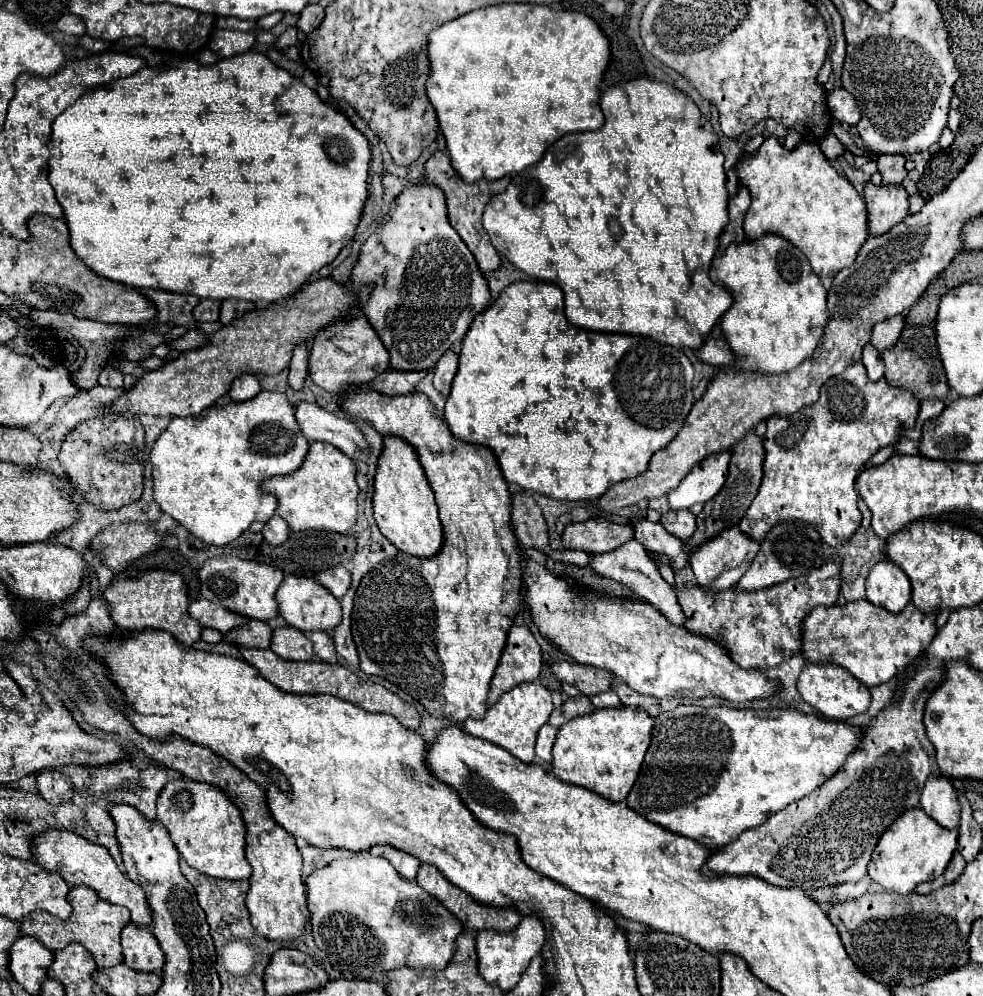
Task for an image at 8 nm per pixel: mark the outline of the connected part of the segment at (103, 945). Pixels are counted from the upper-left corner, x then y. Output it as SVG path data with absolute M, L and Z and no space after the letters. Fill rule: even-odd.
M76 886L68 892L68 902L72 904L72 914L68 920L58 920L52 918L48 912L36 912L30 914L28 918L22 920L20 934L22 936L32 936L38 942L42 942L48 950L56 952L66 948L72 942L82 944L92 956L94 962L100 968L110 968L118 966L122 962L122 944L120 944L120 932L126 924L130 924L130 912L122 906L114 906L110 902L102 902L94 890L86 886Z

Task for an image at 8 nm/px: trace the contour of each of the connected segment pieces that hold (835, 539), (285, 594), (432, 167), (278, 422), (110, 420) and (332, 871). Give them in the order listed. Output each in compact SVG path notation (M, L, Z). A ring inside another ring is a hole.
M858 362L844 370L844 374L838 374L830 378L822 388L820 388L820 400L814 404L804 406L800 412L782 418L770 418L766 422L766 434L764 434L764 476L760 490L750 504L748 512L740 520L740 530L756 540L758 544L764 540L764 536L780 522L788 520L800 520L806 524L816 526L818 534L828 546L840 546L846 544L852 534L860 528L862 512L858 510L856 504L856 488L854 488L854 478L856 470L860 470L880 448L892 444L898 440L898 430L900 426L912 428L916 418L918 418L920 402L914 398L912 392L898 390L886 384L882 378L880 382L868 382L864 366Z
M292 574L286 576L276 592L276 602L278 602L280 616L286 620L286 624L290 624L300 632L334 630L342 618L340 602L332 598L332 594L328 594L328 590L324 590L324 586L320 586L316 580L304 576L292 576Z
M436 154L432 156L426 164L424 164L424 182L438 186L444 194L446 194L446 204L448 204L448 220L450 224L458 230L460 238L466 242L466 246L470 248L470 252L474 254L478 266L482 272L490 272L500 268L500 256L494 250L494 246L488 240L488 234L482 226L482 212L486 202L492 198L494 194L494 182L488 180L480 180L474 184L466 184L462 182L462 178L454 172L454 168L450 166L450 158L446 154Z
M262 390L258 396L246 402L230 402L226 406L210 406L206 416L200 418L172 418L166 430L152 444L152 480L154 480L154 500L182 524L194 538L206 544L228 544L234 542L252 522L268 522L276 510L276 498L264 496L260 482L276 476L294 472L306 452L308 440L304 440L300 428L294 420L294 408L286 394Z
M116 414L84 420L66 434L58 460L72 486L100 510L118 510L136 502L144 490L144 428L140 420Z
M370 852L354 854L352 858L334 860L324 868L318 868L306 878L306 896L310 908L310 932L316 946L332 958L334 968L344 978L382 980L390 968L432 968L442 970L452 954L454 940L462 932L462 924L428 892L420 890L416 882L404 882L392 864L384 858L376 858Z

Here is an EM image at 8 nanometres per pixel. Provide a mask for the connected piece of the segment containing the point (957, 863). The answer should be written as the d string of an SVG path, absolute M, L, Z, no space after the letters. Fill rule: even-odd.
M954 852L954 856L952 856L950 864L948 864L946 872L944 872L946 882L948 882L948 884L950 884L950 882L954 882L954 880L964 872L964 866L966 866L966 860L962 858L962 854L960 854L960 852Z

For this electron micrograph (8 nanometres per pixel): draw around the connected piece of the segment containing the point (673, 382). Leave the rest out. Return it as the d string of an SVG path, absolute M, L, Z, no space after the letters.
M522 280L522 282L514 282L514 284L506 286L500 292L498 300L492 306L488 306L484 312L476 314L474 322L470 324L470 330L466 332L466 336L462 340L458 372L452 380L452 392L446 400L444 418L456 440L462 440L468 444L482 444L494 452L506 482L518 484L524 490L532 490L532 492L538 492L538 494L544 494L544 496L550 496L550 498L562 500L562 502L596 500L610 486L618 484L620 480L628 480L628 476L632 478L632 476L644 472L650 458L658 450L664 450L676 438L676 434L680 432L682 420L688 416L688 412L694 404L692 378L694 378L694 366L680 348L660 344L646 336L606 334L606 332L578 328L578 326L570 324L568 318L564 316L564 292L558 286L548 284L548 282L538 282L538 280Z

